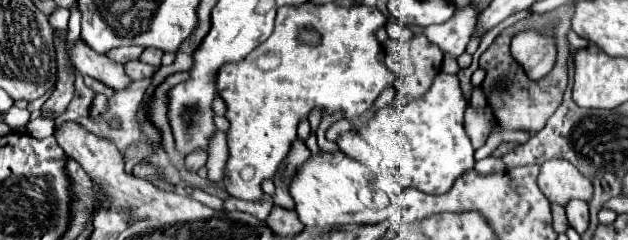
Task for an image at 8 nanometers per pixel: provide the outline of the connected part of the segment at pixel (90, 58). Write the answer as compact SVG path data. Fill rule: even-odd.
M77 40L71 46L69 58L83 76L93 76L115 90L123 90L131 82L123 72L123 64L109 60L105 54L99 54L93 48L87 48L83 40Z

